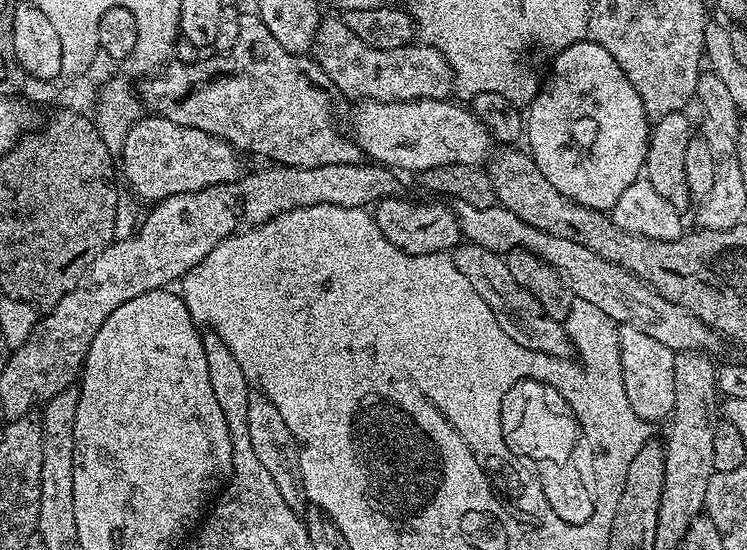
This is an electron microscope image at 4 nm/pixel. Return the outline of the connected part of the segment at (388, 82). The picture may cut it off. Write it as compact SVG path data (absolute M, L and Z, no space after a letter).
M336 14L328 15L321 19L316 31L314 53L321 70L332 79L338 91L360 100L443 100L453 95L452 68L438 50L423 42L412 42L407 47L390 50L366 46L366 42L362 42L362 38L358 38L358 34L346 26L343 18Z

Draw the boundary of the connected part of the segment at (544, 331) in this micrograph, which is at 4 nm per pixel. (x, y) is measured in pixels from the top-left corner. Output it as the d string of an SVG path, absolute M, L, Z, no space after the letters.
M461 242L456 245L451 253L454 266L458 266L460 278L465 279L470 286L474 286L476 296L485 296L484 304L489 308L491 319L506 330L510 338L518 346L530 350L533 354L541 356L572 356L574 352L574 340L568 337L565 325L559 320L550 318L542 306L538 306L538 298L530 294L530 290L522 290L518 282L514 282L514 274L510 274L510 266L507 259L500 252L491 252L477 244Z

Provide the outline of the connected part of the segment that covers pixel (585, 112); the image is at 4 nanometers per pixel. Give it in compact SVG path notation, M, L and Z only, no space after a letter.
M590 38L551 57L552 73L540 85L540 91L526 108L526 145L546 182L566 198L582 206L611 210L622 198L626 186L641 179L644 159L648 153L650 117L638 98L638 90L630 86L630 78L622 74L622 66L614 62L614 54L602 50Z

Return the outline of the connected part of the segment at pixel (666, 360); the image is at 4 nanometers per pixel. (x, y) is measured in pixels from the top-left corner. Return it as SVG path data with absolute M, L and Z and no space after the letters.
M624 326L620 333L620 361L624 371L624 385L628 408L644 420L660 420L672 414L674 406L674 362L677 353L662 346L658 338L650 338L640 326Z

